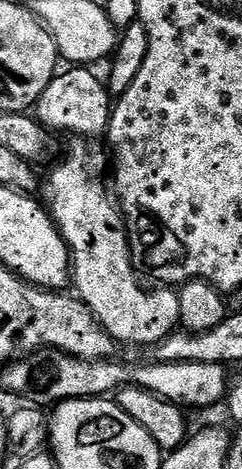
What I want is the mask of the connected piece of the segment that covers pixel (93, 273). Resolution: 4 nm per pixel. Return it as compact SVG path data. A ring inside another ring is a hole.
M73 141L73 144L69 147L69 152L65 155L65 160L63 160L63 155L60 162L52 168L54 171L49 175L49 203L47 202L47 210L49 214L53 216L53 222L56 223L57 228L60 229L61 236L65 239L65 243L69 247L69 254L71 256L71 283L74 288L77 286L76 294L93 310L93 316L95 316L98 323L105 328L105 332L107 332L112 339L117 340L118 344L125 345L125 343L134 343L137 347L146 347L146 349L149 349L158 343L162 343L167 336L172 335L174 331L178 330L181 321L179 317L179 294L176 290L144 291L144 289L141 288L141 283L137 280L136 273L133 272L133 255L129 252L129 235L125 232L125 223L127 224L126 216L123 214L118 200L111 194L110 188L108 191L108 189L105 188L104 181L101 180L105 175L105 166L110 166L111 159L104 146L102 146L103 148L96 147L93 143L96 142Z

